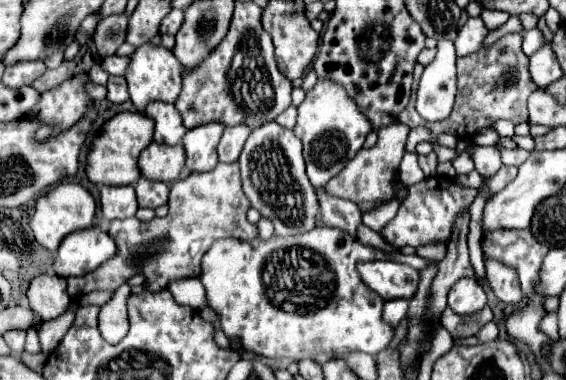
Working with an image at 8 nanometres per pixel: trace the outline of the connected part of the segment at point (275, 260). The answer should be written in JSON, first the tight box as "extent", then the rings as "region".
{"extent":[200,226,429,360],"region":[[[318,226],[306,234],[298,234],[298,236],[286,236],[286,238],[278,238],[278,236],[272,236],[268,242],[262,242],[258,238],[254,240],[248,240],[248,242],[242,242],[242,240],[236,240],[236,238],[226,238],[226,240],[216,240],[216,244],[212,244],[212,248],[204,254],[202,258],[202,274],[200,274],[200,280],[206,288],[206,298],[208,298],[208,304],[210,308],[214,308],[220,316],[220,326],[224,330],[224,334],[228,338],[240,338],[242,340],[242,348],[244,350],[250,350],[254,354],[262,354],[262,356],[268,356],[268,358],[294,358],[294,360],[304,360],[304,358],[312,358],[316,352],[330,352],[330,354],[348,354],[348,352],[368,352],[372,356],[376,356],[380,350],[386,350],[388,344],[394,340],[394,328],[384,324],[384,318],[382,318],[382,308],[384,308],[384,302],[380,300],[380,296],[376,296],[362,280],[360,280],[360,274],[356,272],[356,264],[358,262],[372,262],[376,258],[398,258],[400,263],[408,264],[417,270],[422,270],[429,265],[429,260],[426,260],[416,254],[404,255],[400,252],[394,252],[394,254],[386,254],[386,252],[380,252],[372,246],[364,246],[360,244],[356,238],[348,236],[346,232],[340,232],[336,228],[328,228],[328,226]]]}

